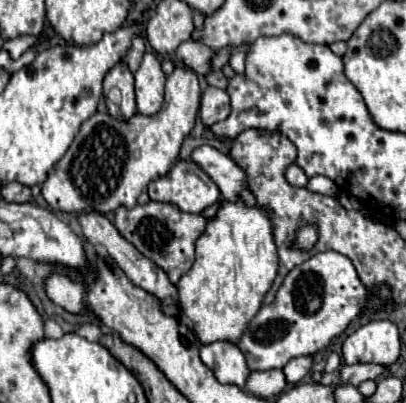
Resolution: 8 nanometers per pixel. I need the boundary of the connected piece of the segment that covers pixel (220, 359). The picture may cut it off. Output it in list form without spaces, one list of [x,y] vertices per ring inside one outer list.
[[[216,341],[210,345],[198,345],[200,359],[206,367],[210,367],[220,383],[234,383],[238,387],[244,387],[246,377],[250,375],[250,369],[246,365],[246,359],[242,351],[228,341]]]

